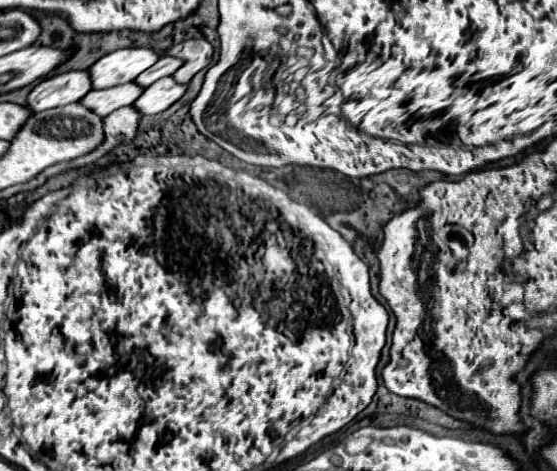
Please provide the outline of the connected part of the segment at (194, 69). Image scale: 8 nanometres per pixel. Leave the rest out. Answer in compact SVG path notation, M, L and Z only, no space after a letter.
M188 39L168 49L166 55L184 59L184 65L178 69L178 73L174 73L174 79L178 83L188 83L200 69L210 65L210 59L214 57L214 47L206 39Z

